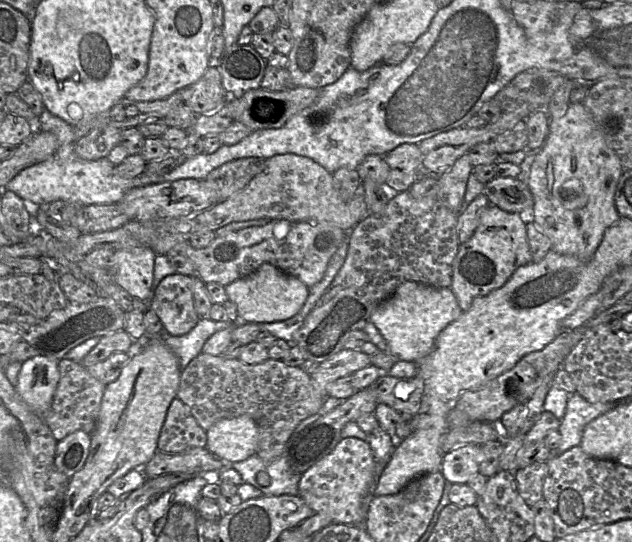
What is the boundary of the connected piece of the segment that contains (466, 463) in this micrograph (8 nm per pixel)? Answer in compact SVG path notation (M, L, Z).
M468 444L457 447L443 455L441 472L452 484L467 484L479 473L480 446Z

